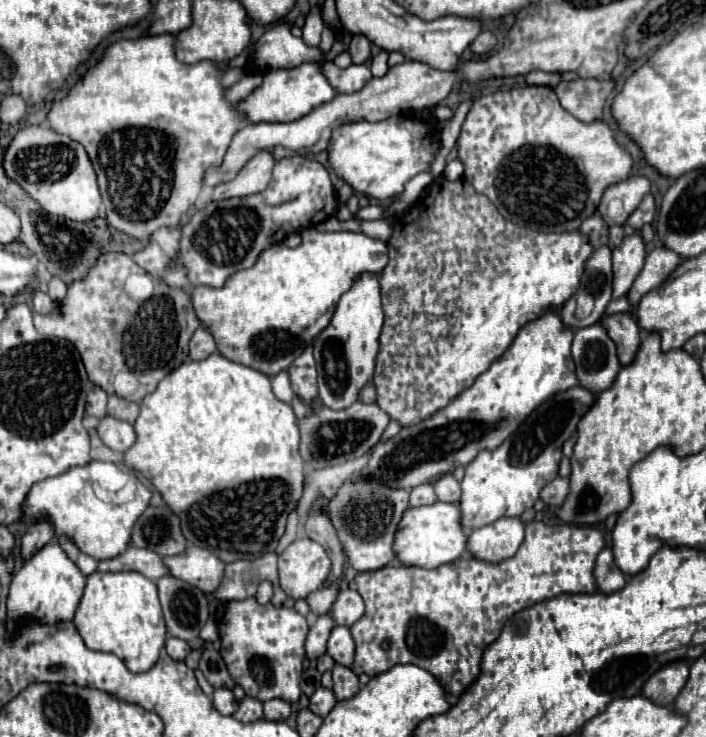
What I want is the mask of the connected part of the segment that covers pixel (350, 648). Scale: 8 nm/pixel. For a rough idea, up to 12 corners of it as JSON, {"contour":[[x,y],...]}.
{"contour":[[334,627],[328,655],[344,665],[354,663],[354,639],[348,627]]}

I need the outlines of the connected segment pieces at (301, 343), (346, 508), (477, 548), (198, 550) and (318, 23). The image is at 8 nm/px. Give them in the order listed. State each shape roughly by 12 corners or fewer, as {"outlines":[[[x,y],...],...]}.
{"outlines":[[[302,231],[192,303],[218,351],[274,377],[388,246]],[[348,479],[328,515],[356,571],[394,561],[410,491]],[[502,517],[468,537],[468,551],[490,563],[516,555],[520,517]],[[196,545],[166,557],[170,575],[208,595],[220,587],[222,559]],[[310,7],[302,39],[308,45],[320,45],[324,21],[320,7]]]}

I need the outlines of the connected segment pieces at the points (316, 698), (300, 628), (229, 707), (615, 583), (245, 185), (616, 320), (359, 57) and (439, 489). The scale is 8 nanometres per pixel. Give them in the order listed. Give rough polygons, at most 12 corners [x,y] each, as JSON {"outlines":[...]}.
{"outlines":[[[320,687],[310,697],[310,711],[326,717],[336,705],[330,689]],[[230,601],[220,655],[248,697],[300,701],[306,617]],[[230,689],[214,691],[214,707],[232,715],[238,701]],[[612,549],[596,559],[596,583],[602,593],[620,591],[626,575],[616,567]],[[254,155],[236,179],[214,187],[212,201],[264,191],[276,159]],[[630,313],[602,323],[618,347],[620,365],[630,365],[642,331]],[[352,35],[348,53],[354,65],[372,57],[370,41],[364,35]],[[442,475],[436,483],[440,501],[458,503],[462,489],[454,475]]]}

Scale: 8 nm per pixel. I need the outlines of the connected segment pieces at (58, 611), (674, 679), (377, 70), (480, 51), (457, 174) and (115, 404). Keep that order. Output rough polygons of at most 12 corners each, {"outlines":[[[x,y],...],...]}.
{"outlines":[[[50,541],[10,583],[8,633],[20,619],[68,621],[86,577]],[[688,661],[656,671],[642,695],[670,707],[688,681]],[[388,53],[372,57],[372,75],[384,75],[388,71]],[[482,31],[472,41],[476,55],[486,55],[496,47],[496,37]],[[456,159],[448,163],[443,176],[450,181],[462,178],[464,166]],[[118,395],[108,397],[108,415],[134,423],[140,405]]]}

